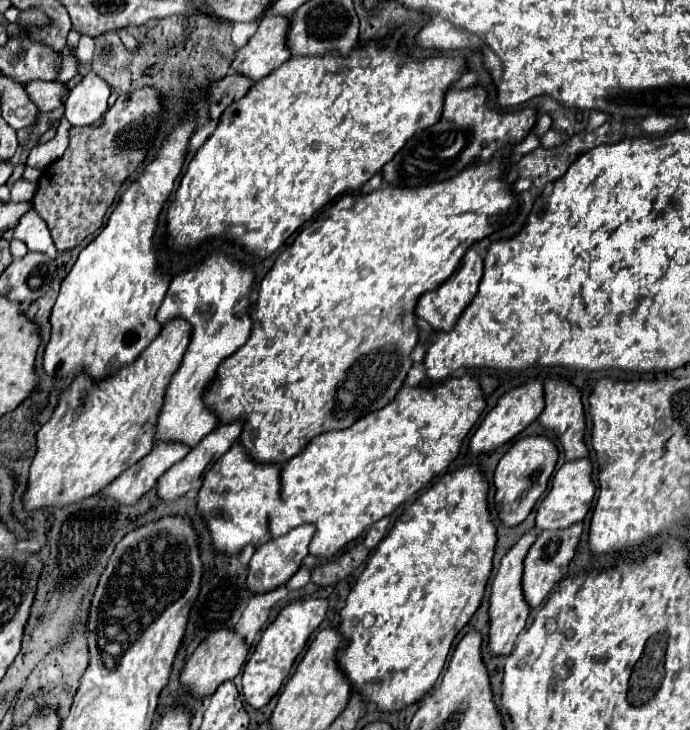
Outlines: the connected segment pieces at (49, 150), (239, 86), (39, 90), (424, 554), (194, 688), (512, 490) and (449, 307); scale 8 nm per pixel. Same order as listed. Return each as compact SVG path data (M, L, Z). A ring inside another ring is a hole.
M62 117L56 137L52 141L48 141L48 143L36 145L28 155L28 165L36 167L36 169L46 169L50 163L54 163L58 157L62 157L66 147L68 147L68 131L70 131L70 127L72 125L68 123L68 119Z
M230 73L222 81L214 83L210 91L210 117L218 119L228 105L242 99L248 93L250 85L252 85L250 77L240 73Z
M31 81L25 86L30 99L41 112L50 112L62 105L62 95L66 93L66 87L62 83L48 83L48 81Z
M464 465L452 473L446 473L438 483L434 483L430 489L426 489L394 523L394 527L388 531L388 535L378 543L378 547L374 549L372 557L368 559L366 569L362 571L362 575L358 577L356 585L352 587L348 599L346 599L346 607L342 609L340 617L340 633L344 633L344 637L350 641L348 647L338 651L338 663L342 667L342 671L346 673L346 677L350 679L350 683L354 685L354 689L358 693L362 693L362 697L368 703L376 703L380 711L398 711L404 709L408 705L412 705L414 701L422 699L436 683L438 675L444 669L446 657L450 653L452 641L458 635L458 631L470 621L470 617L476 613L476 609L482 605L484 599L484 591L486 591L486 583L488 577L492 573L492 557L494 557L494 547L496 547L496 525L490 519L490 511L488 511L488 481L484 477L484 471L478 465Z
M228 627L212 631L198 645L198 649L194 651L194 655L188 659L188 663L186 663L186 667L184 667L182 675L180 675L180 681L184 685L188 685L188 689L192 691L192 695L198 697L198 699L202 699L206 695L212 695L218 685L222 685L228 679L234 679L240 673L242 663L246 661L248 649L250 649L250 645L236 631L232 631Z
M544 435L524 437L510 445L510 449L504 453L494 473L494 485L498 487L496 503L510 503L510 509L504 505L500 511L500 519L506 525L514 527L528 517L528 513L532 511L532 507L548 487L548 479L554 473L556 461L558 461L558 447L554 441L550 441Z
M468 249L464 259L462 259L462 267L456 269L452 273L452 277L442 287L438 287L436 291L424 293L424 297L418 301L416 315L422 317L424 321L428 321L432 325L432 329L436 329L436 331L452 331L458 317L464 313L466 305L474 299L474 295L478 291L478 285L480 285L480 279L482 279L482 273L484 273L482 257L474 249Z

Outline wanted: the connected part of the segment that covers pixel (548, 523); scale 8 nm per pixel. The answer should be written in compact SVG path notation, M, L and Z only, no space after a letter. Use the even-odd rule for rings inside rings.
M576 459L576 461L566 461L558 473L552 479L552 489L546 495L546 499L540 503L536 511L536 527L544 529L566 529L586 517L590 511L592 499L594 499L596 485L592 481L592 463L590 459Z

